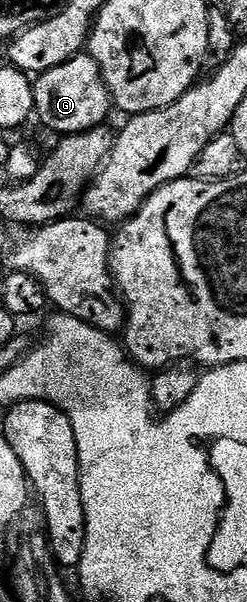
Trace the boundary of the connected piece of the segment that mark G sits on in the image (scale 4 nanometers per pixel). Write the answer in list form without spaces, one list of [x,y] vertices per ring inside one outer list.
[[[81,52],[75,54],[66,64],[58,64],[58,68],[50,68],[39,75],[34,82],[34,100],[36,101],[37,119],[41,118],[52,130],[57,130],[57,135],[77,134],[93,130],[95,126],[105,125],[109,120],[108,113],[113,113],[112,95],[108,93],[108,86],[104,77],[100,75],[98,64],[92,59],[91,54]]]

